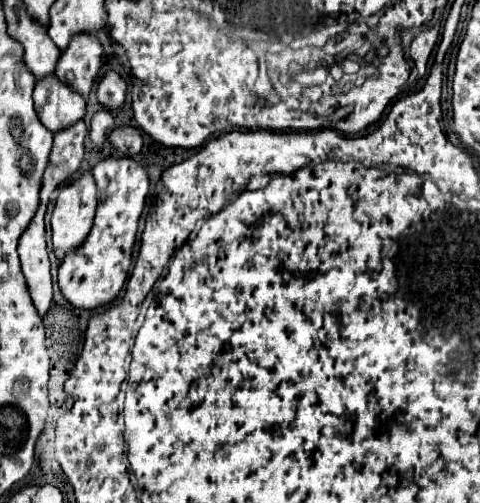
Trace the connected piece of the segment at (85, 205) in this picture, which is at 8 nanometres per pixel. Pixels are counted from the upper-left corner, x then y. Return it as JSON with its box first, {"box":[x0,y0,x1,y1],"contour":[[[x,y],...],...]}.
{"box":[51,173,97,261],"contour":[[[85,173],[73,185],[67,185],[59,191],[57,205],[55,205],[55,211],[53,211],[53,217],[51,217],[53,253],[55,253],[57,261],[63,261],[63,257],[71,249],[77,249],[87,239],[87,233],[91,231],[91,225],[93,225],[95,209],[97,209],[97,189],[95,189],[95,181],[93,181],[91,173]]]}

